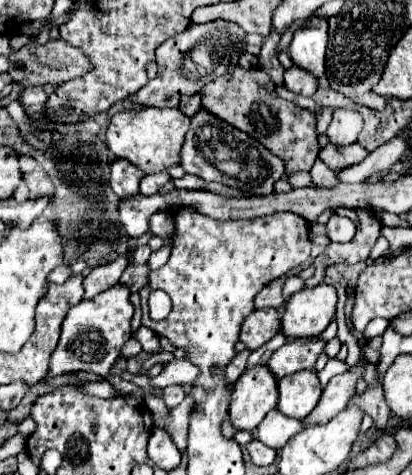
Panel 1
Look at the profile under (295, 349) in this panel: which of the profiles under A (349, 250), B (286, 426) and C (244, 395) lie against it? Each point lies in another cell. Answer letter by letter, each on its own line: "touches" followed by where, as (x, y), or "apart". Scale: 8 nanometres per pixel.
A: apart
B: apart
C: touches (271, 372)

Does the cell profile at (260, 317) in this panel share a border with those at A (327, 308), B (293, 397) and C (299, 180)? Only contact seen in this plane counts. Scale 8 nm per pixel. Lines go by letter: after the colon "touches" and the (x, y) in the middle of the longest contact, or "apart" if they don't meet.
A: touches (279, 320)
B: apart
C: apart

